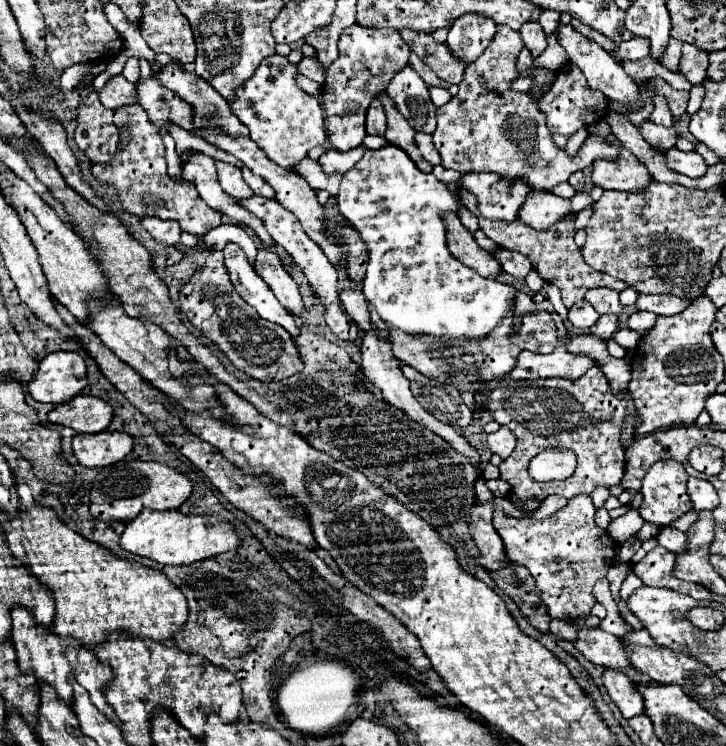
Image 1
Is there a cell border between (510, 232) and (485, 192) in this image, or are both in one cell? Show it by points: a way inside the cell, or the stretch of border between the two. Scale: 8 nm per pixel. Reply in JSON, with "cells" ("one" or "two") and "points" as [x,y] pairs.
{"cells":"two","points":[[460,188],[464,187],[475,195],[478,199],[480,214],[484,215],[487,219],[502,219],[511,222],[518,214]]}

